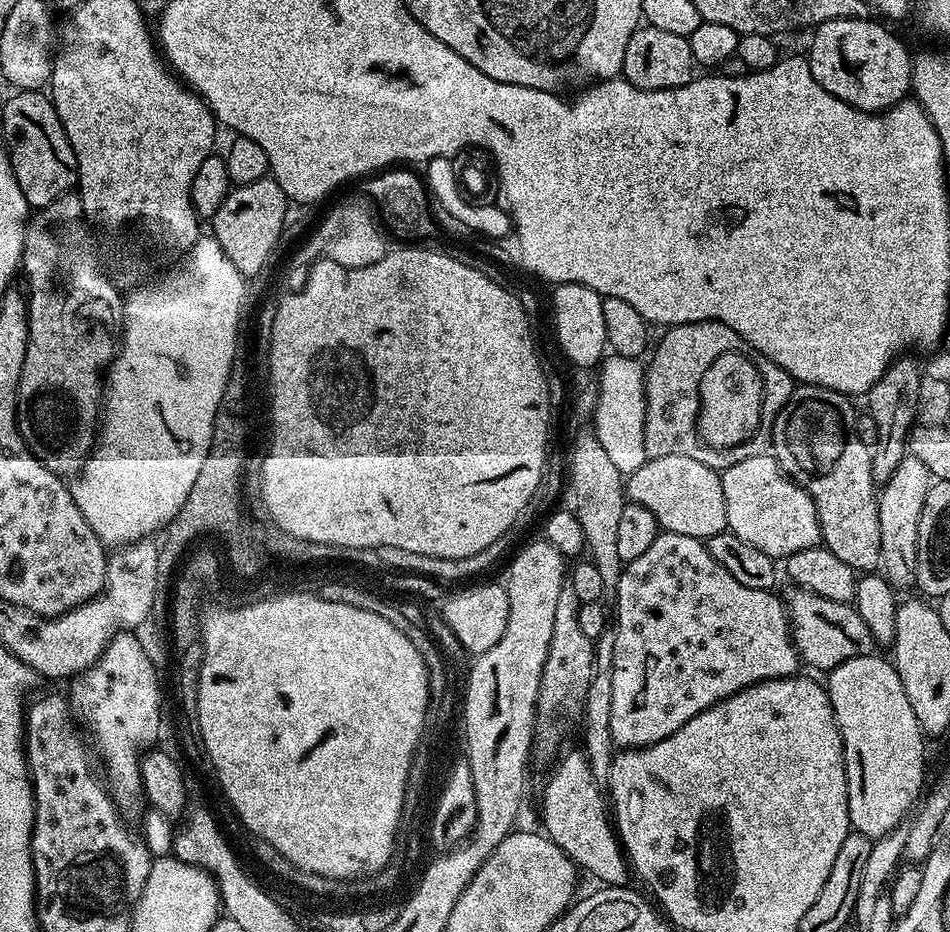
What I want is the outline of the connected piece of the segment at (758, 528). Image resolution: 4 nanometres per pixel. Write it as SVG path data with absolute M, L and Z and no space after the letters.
M765 454L746 458L742 462L734 462L734 466L720 472L720 481L722 482L722 494L726 494L728 531L738 534L742 542L750 542L750 546L758 546L762 554L770 554L773 558L787 558L798 554L798 550L815 548L821 543L816 508L810 494L806 494L804 488L798 487L789 476L784 475L775 456Z

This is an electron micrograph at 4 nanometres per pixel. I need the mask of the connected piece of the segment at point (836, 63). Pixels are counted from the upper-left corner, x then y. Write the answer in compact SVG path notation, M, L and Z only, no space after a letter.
M875 19L866 20L831 20L816 25L811 33L812 45L806 51L806 59L810 66L810 74L822 86L822 90L830 90L842 102L854 106L863 112L881 113L900 104L912 92L912 66L913 53L908 53L908 48L891 32L883 23Z

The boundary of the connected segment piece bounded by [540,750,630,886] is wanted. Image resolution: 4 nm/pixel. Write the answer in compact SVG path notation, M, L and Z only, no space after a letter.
M583 751L562 753L557 758L556 765L549 770L548 777L544 780L544 789L540 792L540 816L544 819L543 831L548 839L553 840L576 863L577 869L584 871L585 868L594 879L601 880L599 883L604 886L624 886L629 883L630 865L610 819L605 793L596 785L591 764Z

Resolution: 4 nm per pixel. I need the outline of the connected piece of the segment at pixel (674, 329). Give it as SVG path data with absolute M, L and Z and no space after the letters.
M690 322L674 324L651 349L652 361L647 361L644 373L646 394L646 426L644 445L648 457L666 454L686 454L704 460L706 448L697 432L700 412L699 383L719 355L735 352L741 347L740 336L722 322Z

